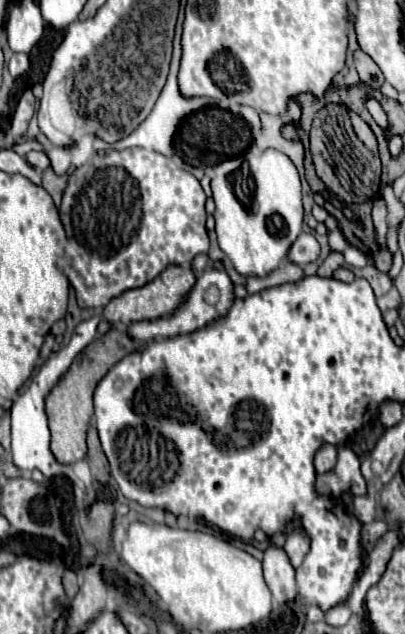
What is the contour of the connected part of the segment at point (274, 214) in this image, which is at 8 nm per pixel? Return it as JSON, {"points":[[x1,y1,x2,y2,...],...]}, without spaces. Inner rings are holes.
{"points":[[249,150,245,158,227,160,215,166,213,172,211,188,217,204,215,230,219,248,241,276,267,276,287,258,303,226,301,182,293,162,277,150,259,154]]}

